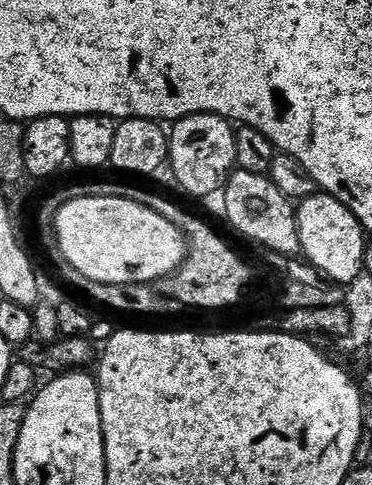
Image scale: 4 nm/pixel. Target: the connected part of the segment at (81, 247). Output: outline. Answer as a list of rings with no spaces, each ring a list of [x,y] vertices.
[[[72,197],[56,212],[56,235],[70,267],[98,283],[160,283],[183,265],[186,256],[186,238],[179,227],[159,209],[125,197]]]

